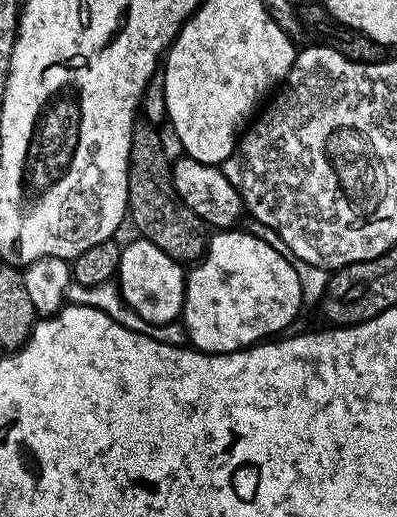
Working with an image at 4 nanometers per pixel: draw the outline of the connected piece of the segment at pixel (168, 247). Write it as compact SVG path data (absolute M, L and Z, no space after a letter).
M147 121L132 128L130 161L128 162L128 214L136 226L135 234L162 249L181 265L199 260L206 246L206 224L177 198L172 184L170 160L164 154L160 131Z

